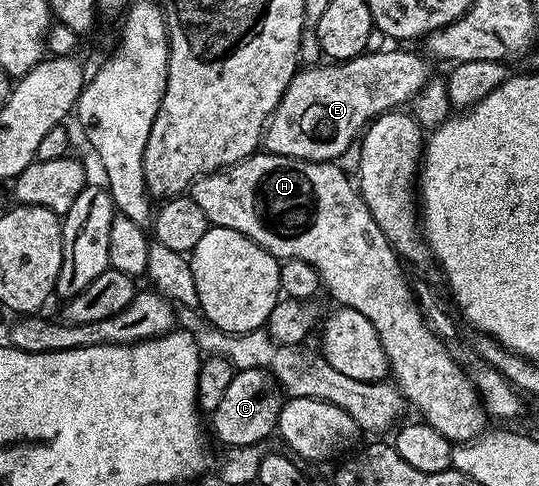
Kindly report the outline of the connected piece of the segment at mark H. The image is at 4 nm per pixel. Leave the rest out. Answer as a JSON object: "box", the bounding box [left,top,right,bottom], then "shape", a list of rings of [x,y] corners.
{"box":[191,153,487,444],"shape":[[[254,153],[235,165],[222,167],[195,180],[191,197],[195,205],[207,213],[207,221],[212,226],[243,233],[243,237],[258,243],[278,261],[307,261],[307,265],[319,273],[324,290],[329,290],[334,304],[359,309],[359,313],[375,325],[375,333],[379,333],[379,345],[383,345],[383,353],[387,353],[392,382],[408,400],[408,406],[413,411],[417,410],[421,414],[418,416],[432,425],[443,438],[454,444],[467,443],[486,430],[487,416],[477,386],[469,378],[468,370],[453,360],[452,353],[445,348],[448,347],[446,340],[440,339],[425,320],[414,288],[409,288],[405,280],[402,260],[387,237],[383,237],[383,229],[375,225],[375,217],[371,217],[371,209],[367,209],[354,180],[340,165],[333,161],[317,162],[293,156]]]}

